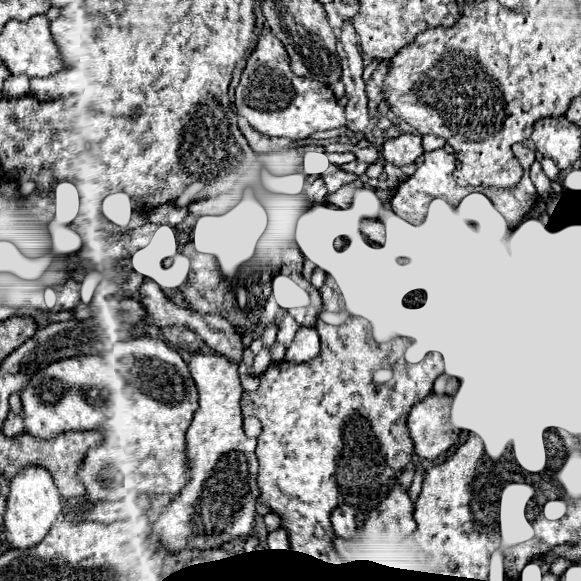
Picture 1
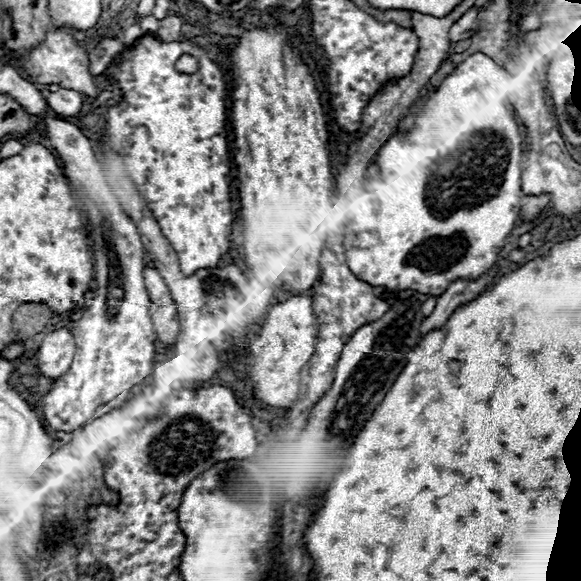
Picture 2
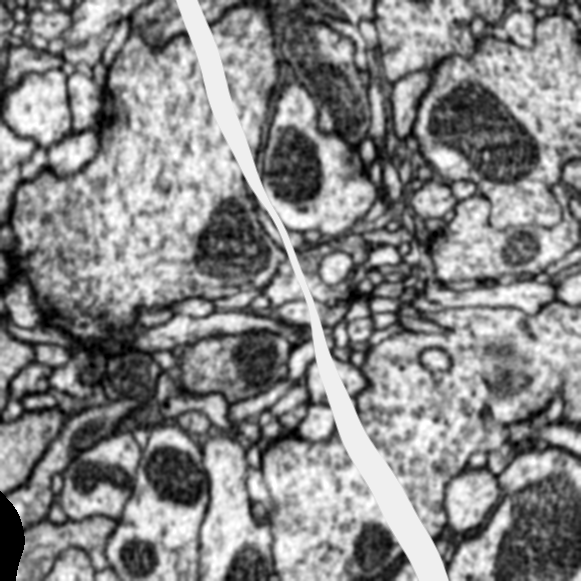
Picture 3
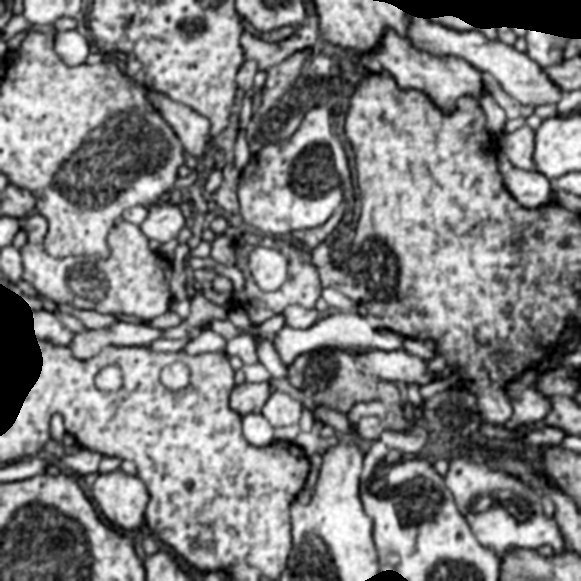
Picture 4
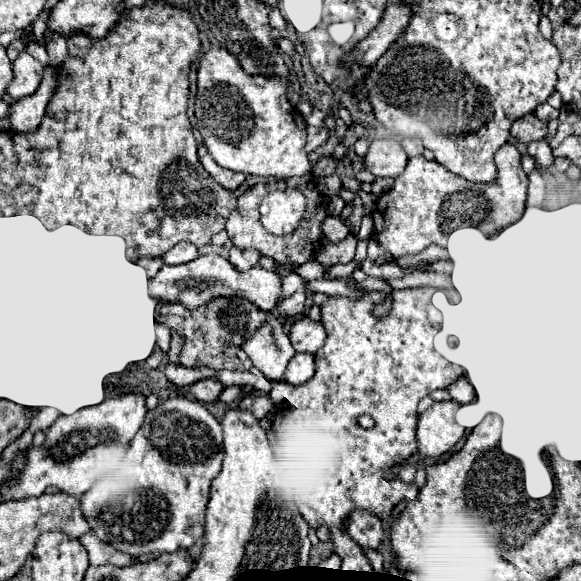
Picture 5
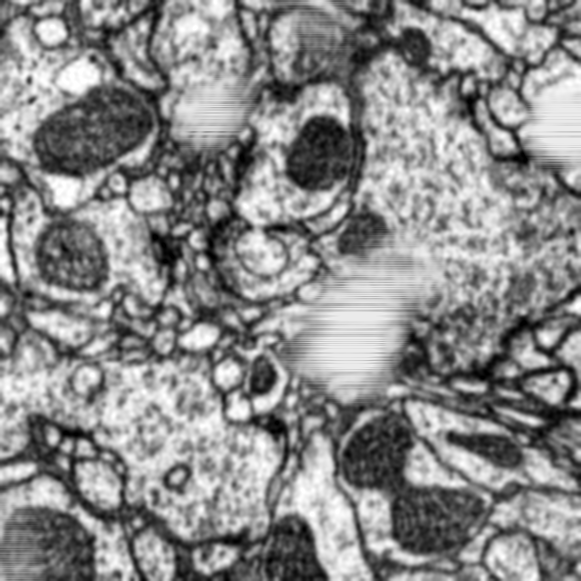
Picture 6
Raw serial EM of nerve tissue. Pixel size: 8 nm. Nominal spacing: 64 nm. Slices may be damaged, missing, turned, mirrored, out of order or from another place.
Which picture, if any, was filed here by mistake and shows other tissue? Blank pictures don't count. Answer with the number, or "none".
2

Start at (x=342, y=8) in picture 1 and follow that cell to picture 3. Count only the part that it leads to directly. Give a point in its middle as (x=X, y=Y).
(x=360, y=6)

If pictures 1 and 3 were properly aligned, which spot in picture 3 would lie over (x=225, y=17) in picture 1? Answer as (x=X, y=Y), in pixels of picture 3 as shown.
(x=248, y=76)

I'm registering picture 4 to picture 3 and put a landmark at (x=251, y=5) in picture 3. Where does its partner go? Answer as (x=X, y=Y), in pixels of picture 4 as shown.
(x=367, y=66)

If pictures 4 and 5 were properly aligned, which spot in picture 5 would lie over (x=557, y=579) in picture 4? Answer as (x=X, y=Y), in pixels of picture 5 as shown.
(x=37, y=519)

